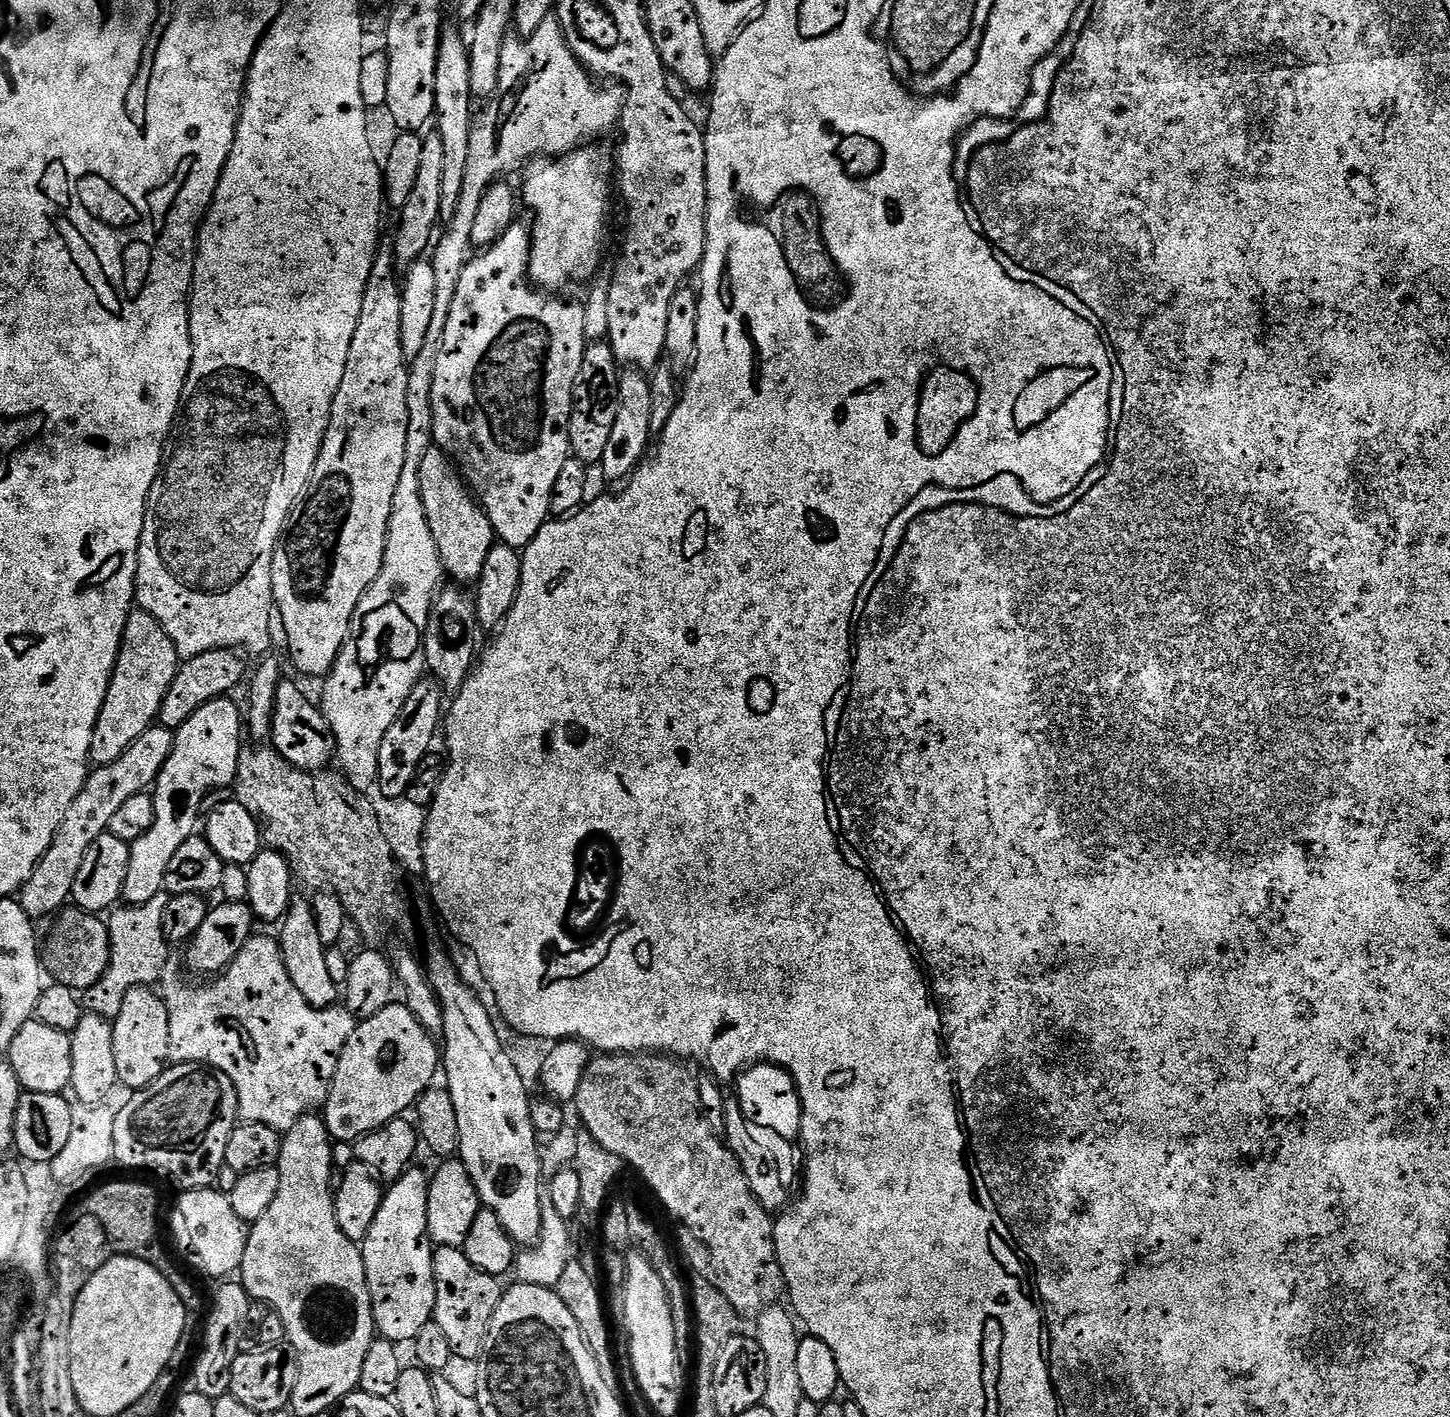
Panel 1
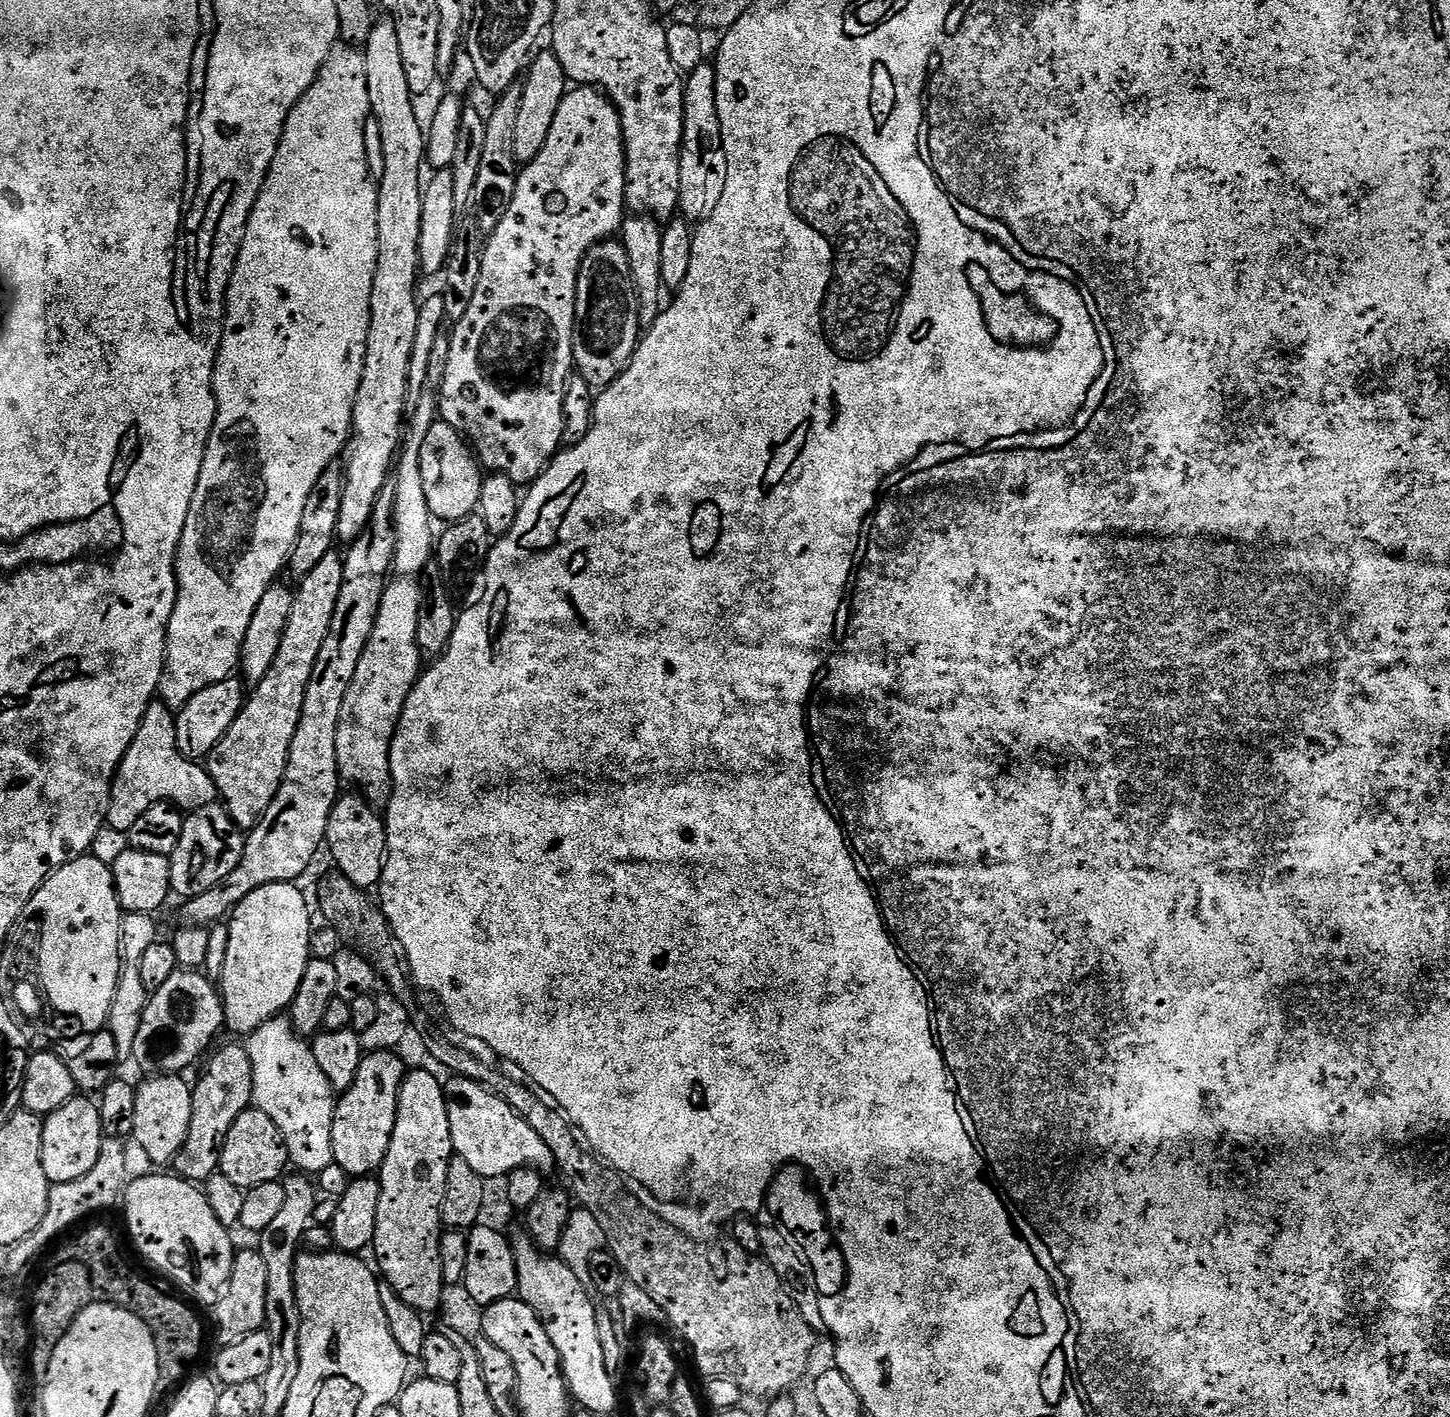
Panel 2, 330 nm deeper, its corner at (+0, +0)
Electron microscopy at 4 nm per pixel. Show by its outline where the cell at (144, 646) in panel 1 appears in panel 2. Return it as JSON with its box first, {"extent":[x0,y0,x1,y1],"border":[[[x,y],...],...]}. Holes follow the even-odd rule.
{"extent":[107,702,217,834],"border":[[[163,702],[152,703],[138,726],[138,734],[134,734],[134,742],[130,742],[130,750],[126,750],[122,758],[116,777],[112,779],[107,827],[112,827],[120,834],[127,834],[130,826],[134,826],[134,822],[138,822],[138,818],[142,818],[142,814],[146,814],[146,810],[150,810],[150,806],[155,804],[170,803],[181,810],[195,810],[217,803],[217,800],[216,784],[212,781],[212,775],[208,773],[207,767],[195,760],[187,760],[180,753],[180,747],[176,744],[176,717],[173,709],[167,708]]]}

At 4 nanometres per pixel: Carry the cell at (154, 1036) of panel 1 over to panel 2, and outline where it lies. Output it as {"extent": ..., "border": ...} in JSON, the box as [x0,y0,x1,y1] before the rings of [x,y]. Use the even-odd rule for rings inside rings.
{"extent":[131,1074,193,1165],"border":[[[156,1074],[143,1085],[137,1087],[136,1097],[138,1098],[137,1109],[134,1110],[134,1130],[131,1139],[148,1155],[152,1164],[171,1165],[177,1154],[182,1150],[186,1142],[186,1134],[190,1130],[190,1114],[192,1113],[192,1090],[193,1085],[184,1081],[185,1077],[180,1074]]]}

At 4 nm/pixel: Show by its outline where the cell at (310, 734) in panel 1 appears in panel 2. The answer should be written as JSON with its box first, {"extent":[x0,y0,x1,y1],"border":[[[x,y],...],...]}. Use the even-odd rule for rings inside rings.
{"extent":[327,794,388,890],"border":[[[359,794],[341,795],[330,814],[327,851],[332,851],[332,860],[337,864],[339,875],[347,878],[356,888],[372,890],[379,885],[384,873],[384,857],[388,855],[388,830],[386,820],[375,807]]]}

